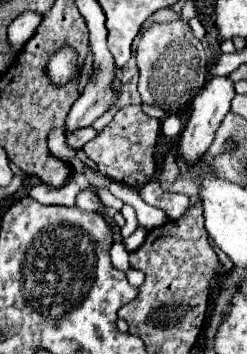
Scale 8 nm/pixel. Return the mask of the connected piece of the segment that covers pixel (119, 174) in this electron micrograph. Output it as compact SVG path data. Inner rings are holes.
M126 106L120 108L112 122L84 146L84 152L96 164L98 172L102 172L106 178L130 188L136 188L136 184L144 186L156 172L154 144L158 140L158 132L160 132L158 120L148 118L140 106Z

